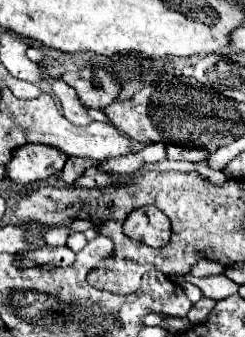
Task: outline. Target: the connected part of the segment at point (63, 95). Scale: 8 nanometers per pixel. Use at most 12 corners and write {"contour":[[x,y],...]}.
{"contour":[[54,80],[56,98],[64,116],[76,126],[88,126],[92,118],[76,92],[62,80]]}

